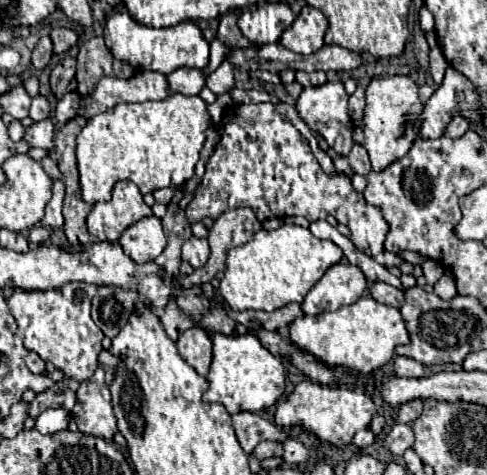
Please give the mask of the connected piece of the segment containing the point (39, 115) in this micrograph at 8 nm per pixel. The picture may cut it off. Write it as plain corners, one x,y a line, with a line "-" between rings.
37,95
33,97
33,103
29,107
29,117
33,121
41,121
45,117
49,117
49,101
43,97
43,95

